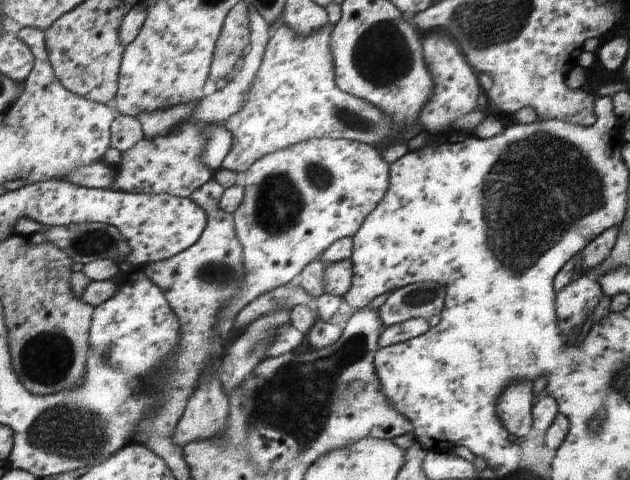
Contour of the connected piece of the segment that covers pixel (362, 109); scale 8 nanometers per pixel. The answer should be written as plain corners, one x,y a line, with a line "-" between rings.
284,22
269,36
263,58
261,59
258,73
254,76
252,89
244,107
230,117
225,123
226,129
233,133
233,146
228,155
222,160
221,168
236,172
243,176
244,172
260,159
281,150
296,145
301,141
312,138
346,138
358,140
375,148
381,148
383,142
389,140
392,144
407,143
424,129
416,122
413,126
401,131
401,134
393,134
393,121
389,115
379,110
374,104
365,99
350,95
342,91
335,81
335,65
332,55
332,33
334,27
328,23
324,29
311,36
298,36
293,28
289,28

